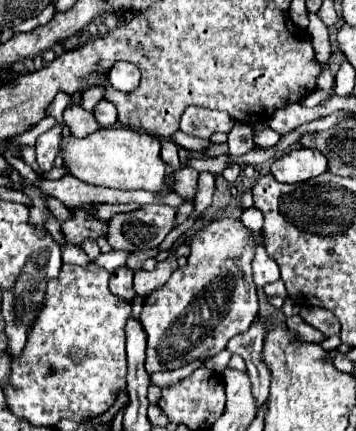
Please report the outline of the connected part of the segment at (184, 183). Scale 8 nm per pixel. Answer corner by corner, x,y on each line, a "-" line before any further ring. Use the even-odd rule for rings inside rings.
183,166
180,170
172,173
174,178
174,191
183,198
186,204
181,204
178,208
178,224
186,222
188,214
194,208
194,198
197,193
199,172
188,166

